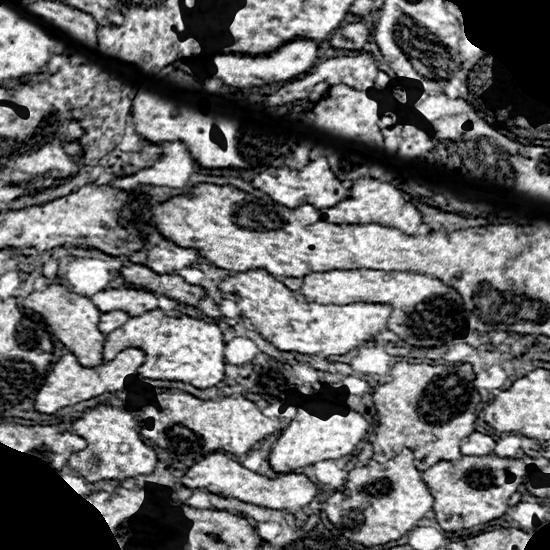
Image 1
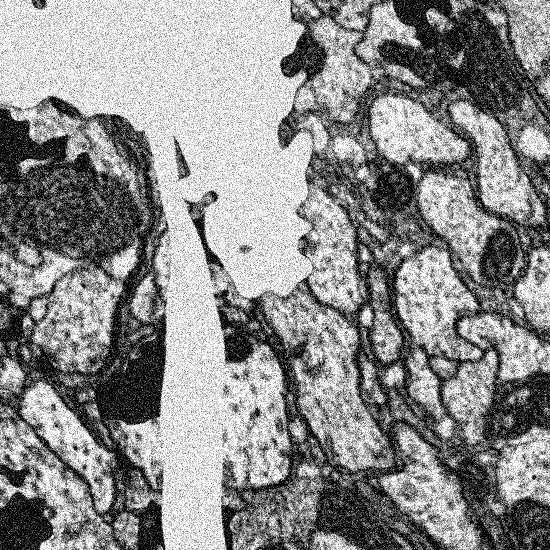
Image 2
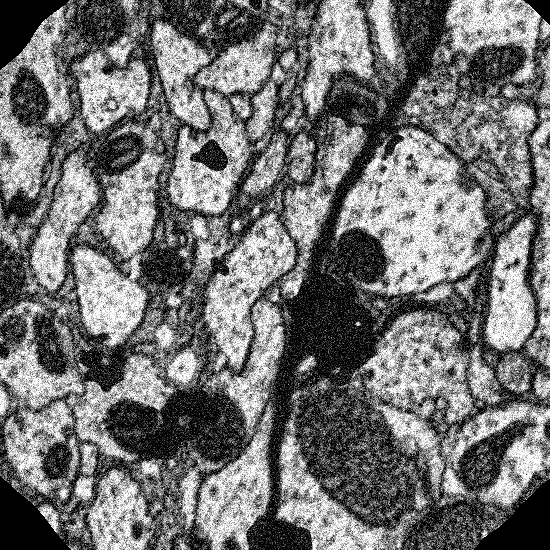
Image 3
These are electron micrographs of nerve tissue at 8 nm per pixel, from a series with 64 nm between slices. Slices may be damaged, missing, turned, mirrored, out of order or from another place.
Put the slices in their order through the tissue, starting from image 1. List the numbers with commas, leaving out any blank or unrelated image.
1, 3, 2

